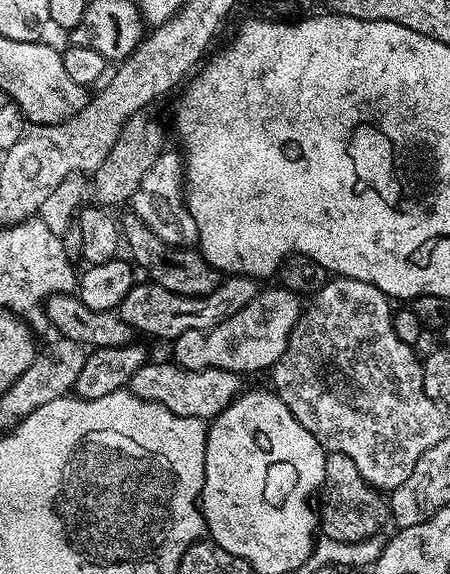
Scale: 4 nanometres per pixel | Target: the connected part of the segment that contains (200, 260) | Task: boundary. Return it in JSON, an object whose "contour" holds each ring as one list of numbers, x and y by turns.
{"contour":[[125,213,124,221,122,217,119,222,123,244,132,252,131,260,148,272,147,280,151,284,161,285,166,287,166,291,174,291,187,297,205,297,220,286,220,270,213,269,212,264,199,251,192,247,168,244,158,235,154,235,154,231,146,223,142,223,142,219,135,213]]}

